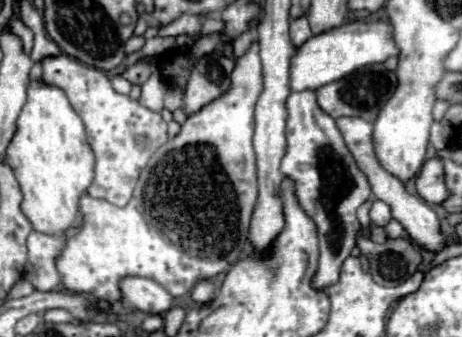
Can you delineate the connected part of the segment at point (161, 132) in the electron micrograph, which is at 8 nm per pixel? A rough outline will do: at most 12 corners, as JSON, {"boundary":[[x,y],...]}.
{"boundary":[[68,55],[42,59],[96,155],[88,195],[118,207],[168,141],[160,113]]}

